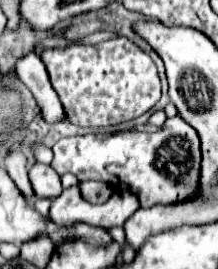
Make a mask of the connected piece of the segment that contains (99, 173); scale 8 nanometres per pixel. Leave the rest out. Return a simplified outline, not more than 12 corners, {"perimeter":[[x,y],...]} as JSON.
{"perimeter":[[178,115],[52,147],[56,173],[108,181],[140,207],[198,185],[198,133]]}

